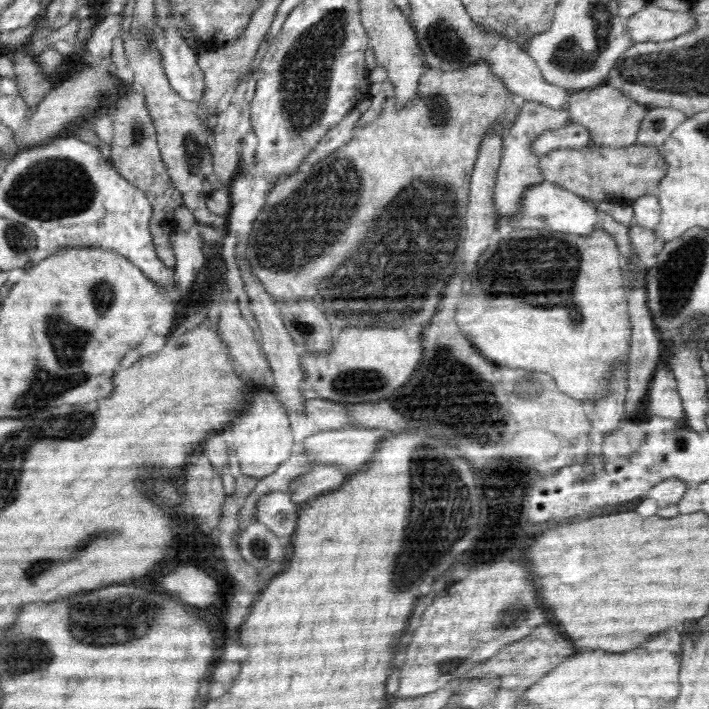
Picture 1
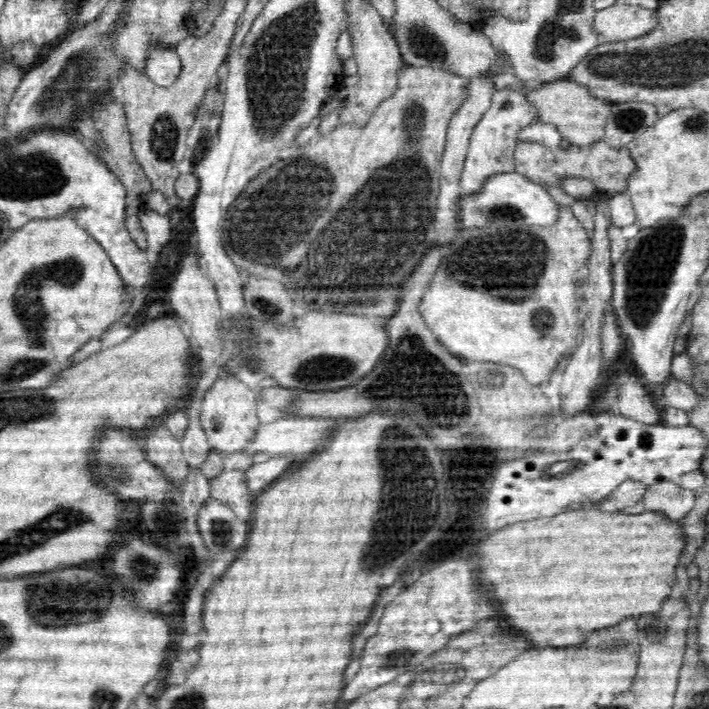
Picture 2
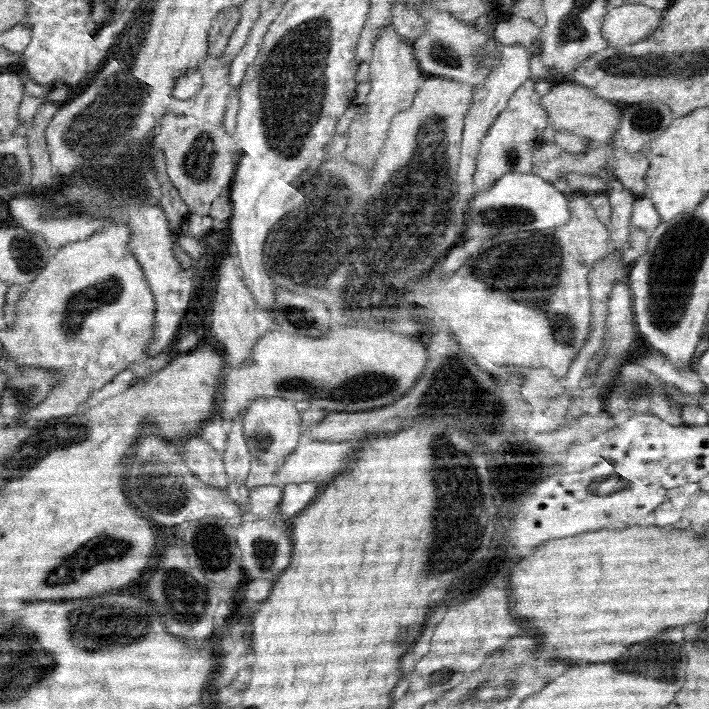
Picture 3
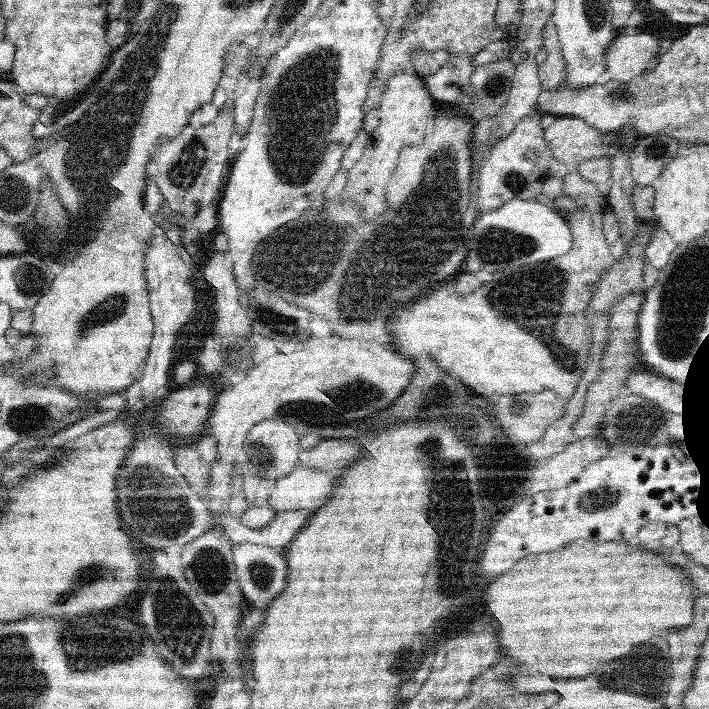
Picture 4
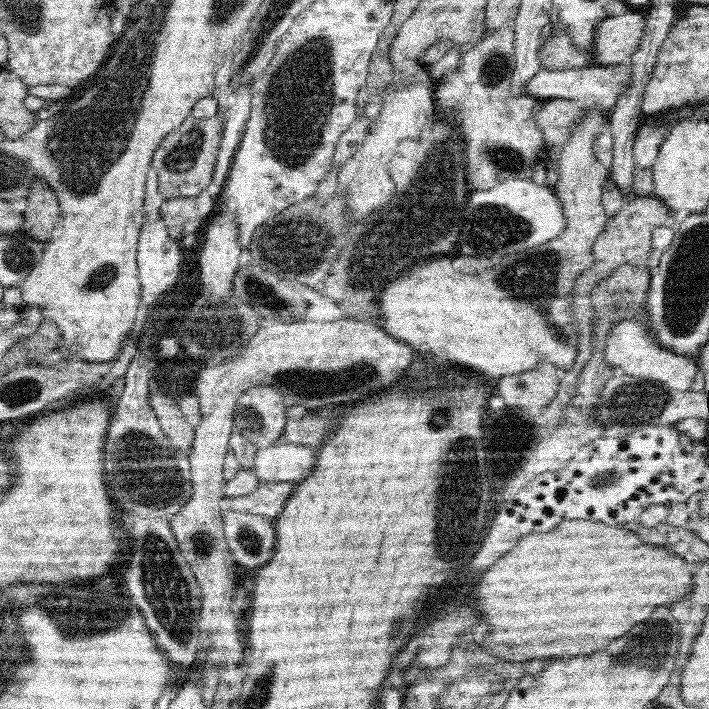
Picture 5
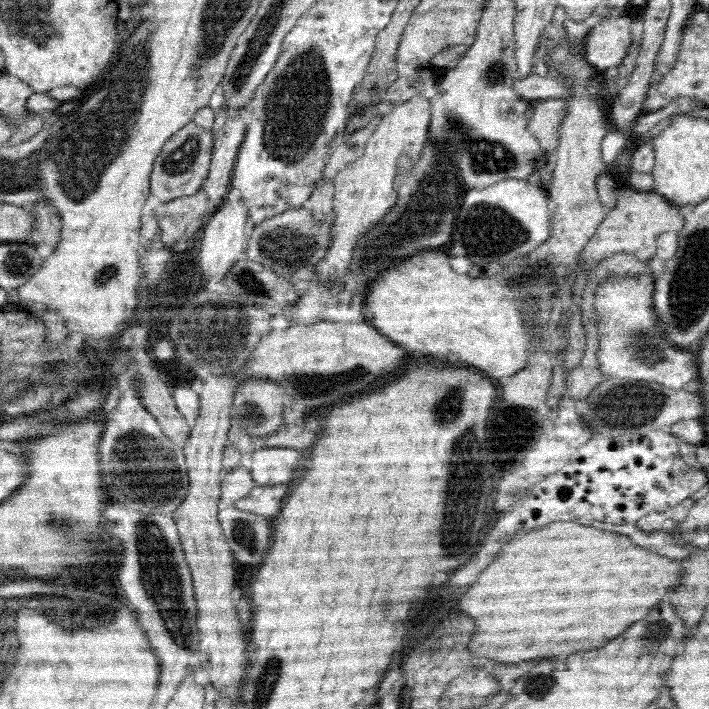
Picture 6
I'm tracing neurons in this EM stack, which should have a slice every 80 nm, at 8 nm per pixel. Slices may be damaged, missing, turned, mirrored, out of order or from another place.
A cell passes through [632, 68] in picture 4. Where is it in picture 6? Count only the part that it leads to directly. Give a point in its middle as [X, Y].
[607, 46]

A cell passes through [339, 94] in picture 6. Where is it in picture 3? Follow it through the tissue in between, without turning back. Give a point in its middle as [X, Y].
[304, 78]

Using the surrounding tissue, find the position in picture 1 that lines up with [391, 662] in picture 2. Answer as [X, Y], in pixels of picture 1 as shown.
[430, 673]

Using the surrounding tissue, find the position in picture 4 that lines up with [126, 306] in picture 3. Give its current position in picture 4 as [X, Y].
[129, 328]

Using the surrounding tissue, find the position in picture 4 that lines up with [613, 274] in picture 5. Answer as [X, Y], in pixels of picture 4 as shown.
[612, 295]

